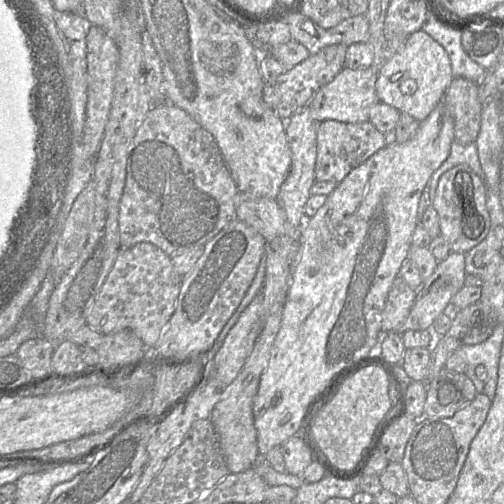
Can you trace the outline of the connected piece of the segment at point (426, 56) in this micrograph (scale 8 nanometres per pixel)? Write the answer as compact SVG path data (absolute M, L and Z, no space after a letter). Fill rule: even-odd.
M419 30L410 34L396 54L379 70L375 91L379 101L422 122L442 101L453 78L451 61L445 49L426 32Z

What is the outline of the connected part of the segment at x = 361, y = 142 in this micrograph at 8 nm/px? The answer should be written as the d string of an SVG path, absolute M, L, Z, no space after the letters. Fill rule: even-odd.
M325 120L318 123L315 180L339 184L351 170L385 147L385 135L369 121L344 123Z

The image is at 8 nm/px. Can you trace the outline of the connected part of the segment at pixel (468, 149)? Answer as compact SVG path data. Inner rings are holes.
M453 142L452 146L451 146L451 150L450 150L450 154L448 156L448 158L446 159L446 161L432 174L431 178L430 178L430 190L429 190L429 198L431 200L431 205L433 203L433 200L435 198L436 195L436 190L437 190L437 186L439 183L439 180L441 178L441 176L448 170L452 169L453 167L460 165L460 164L464 164L470 167L470 169L479 177L479 179L481 180L481 182L483 183L483 185L486 187L486 184L484 183L484 174L483 174L483 169L481 167L481 163L479 160L479 156L478 156L478 151L477 151L477 146L476 143L470 143L468 145L461 145L458 142Z

